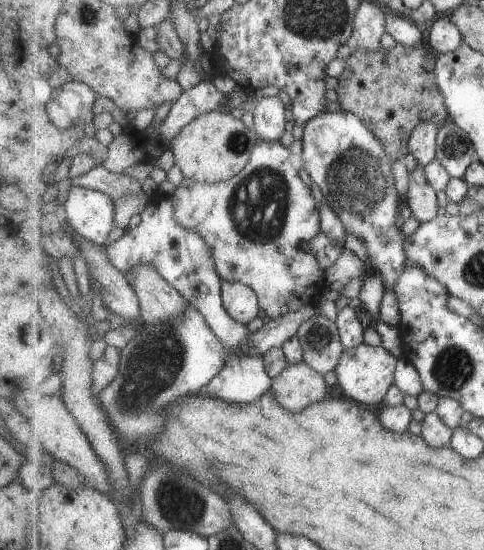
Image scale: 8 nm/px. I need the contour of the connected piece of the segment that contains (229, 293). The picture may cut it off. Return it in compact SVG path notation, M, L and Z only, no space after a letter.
M224 281L223 301L230 316L239 323L250 324L260 314L259 296L247 284Z

